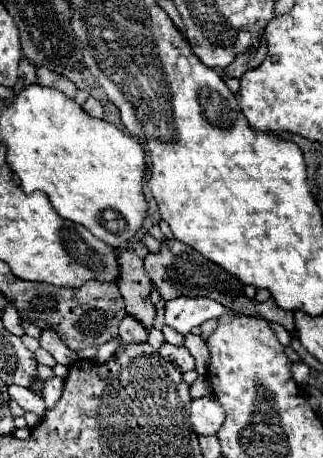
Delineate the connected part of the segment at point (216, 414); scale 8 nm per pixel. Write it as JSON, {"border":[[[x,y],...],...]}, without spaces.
{"border":[[[214,395],[192,401],[190,421],[198,435],[216,435],[224,423],[224,407]]]}

